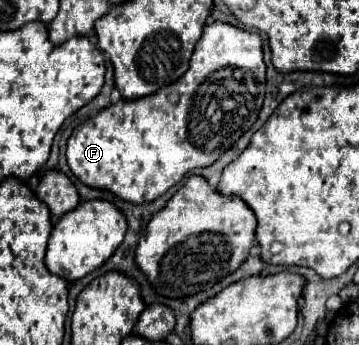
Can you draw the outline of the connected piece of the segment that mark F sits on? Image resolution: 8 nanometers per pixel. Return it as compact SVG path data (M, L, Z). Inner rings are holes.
M213 22L205 26L199 38L191 66L181 80L165 86L157 94L139 100L119 100L107 106L89 122L77 126L67 142L67 164L75 178L99 190L109 190L117 198L131 204L147 204L165 194L185 174L195 168L211 166L225 150L229 150L243 132L247 132L261 110L265 96L265 62L261 52L261 38L247 30Z

